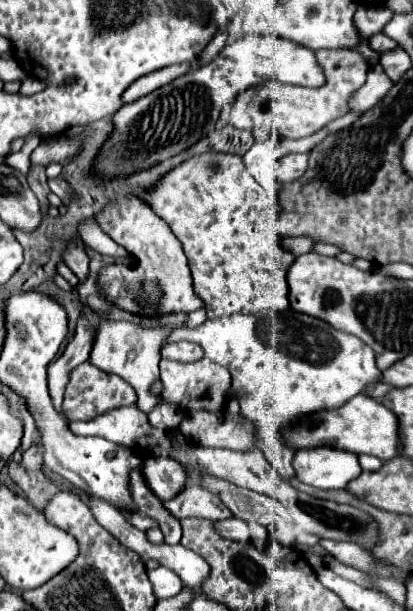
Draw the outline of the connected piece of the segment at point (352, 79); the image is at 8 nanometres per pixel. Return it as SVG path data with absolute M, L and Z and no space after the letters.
M320 49L316 51L316 59L320 61L326 73L326 85L320 89L304 89L298 85L284 85L280 81L266 81L262 85L250 87L240 93L230 105L228 123L238 129L260 128L268 133L278 133L281 139L306 139L308 135L322 129L326 123L346 115L350 111L348 101L358 91L368 73L366 59L352 49Z

